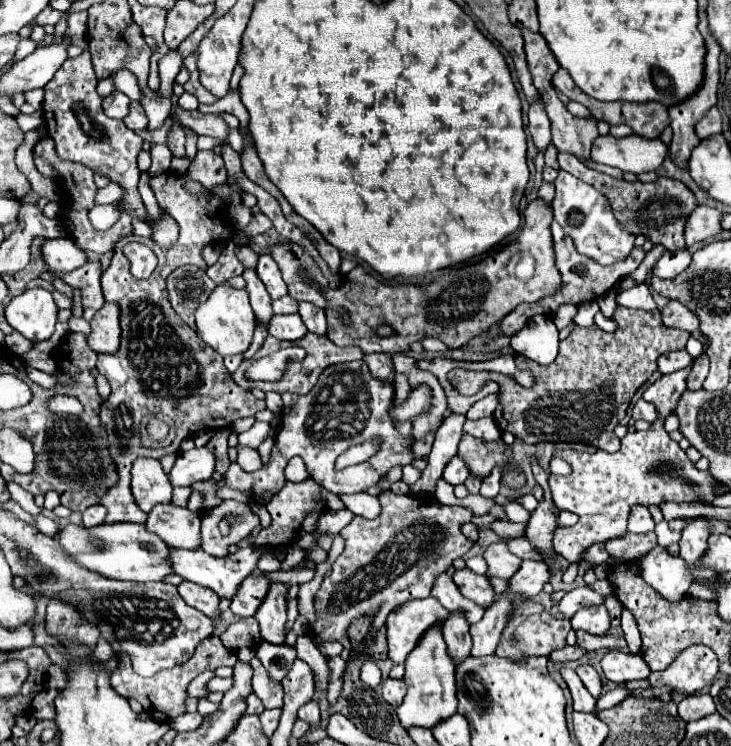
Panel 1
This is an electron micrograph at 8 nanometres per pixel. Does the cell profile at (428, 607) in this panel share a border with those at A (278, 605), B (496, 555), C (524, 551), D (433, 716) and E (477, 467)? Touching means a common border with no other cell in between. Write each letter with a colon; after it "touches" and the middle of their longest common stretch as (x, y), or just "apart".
A: apart
B: apart
C: apart
D: touches (418, 640)
E: apart

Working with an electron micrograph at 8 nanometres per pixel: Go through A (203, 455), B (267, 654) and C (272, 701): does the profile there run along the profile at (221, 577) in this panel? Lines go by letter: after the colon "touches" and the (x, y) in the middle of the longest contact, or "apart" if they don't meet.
A: apart
B: apart
C: apart

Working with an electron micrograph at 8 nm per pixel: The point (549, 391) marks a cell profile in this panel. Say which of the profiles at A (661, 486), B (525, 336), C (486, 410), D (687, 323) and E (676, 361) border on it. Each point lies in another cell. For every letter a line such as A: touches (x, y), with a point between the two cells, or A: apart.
A: touches (610, 451)
B: touches (538, 363)
C: touches (498, 401)
D: touches (671, 327)
E: touches (667, 352)

